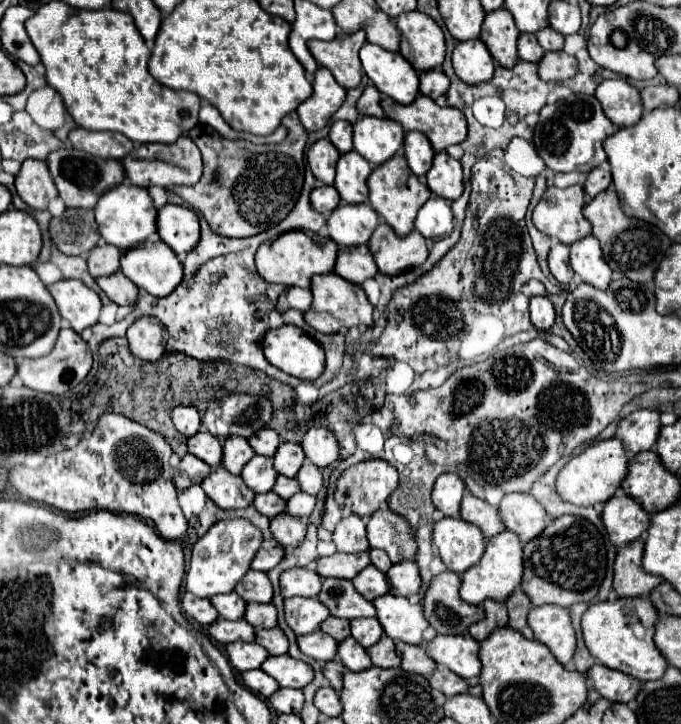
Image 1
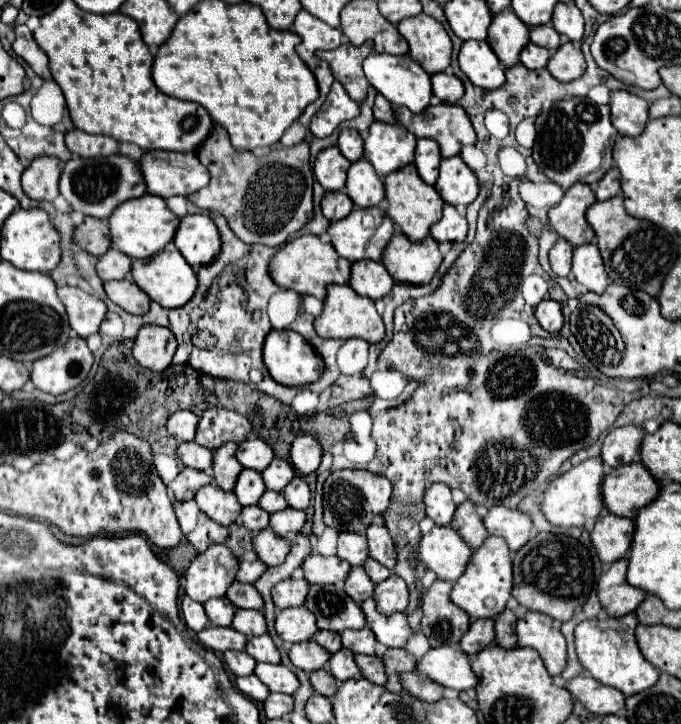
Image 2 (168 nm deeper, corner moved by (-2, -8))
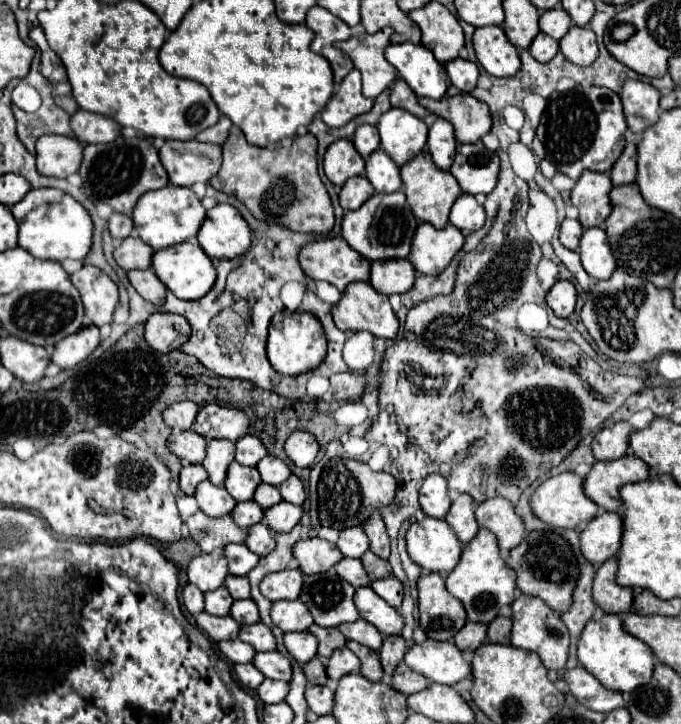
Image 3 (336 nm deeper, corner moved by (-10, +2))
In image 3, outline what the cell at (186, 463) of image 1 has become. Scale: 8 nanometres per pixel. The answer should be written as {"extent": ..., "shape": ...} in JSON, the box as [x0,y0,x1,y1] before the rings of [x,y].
{"extent":[178,464,208,496],"shape":[[[186,464],[182,466],[180,470],[180,476],[178,476],[178,484],[180,484],[180,490],[186,494],[186,496],[192,496],[196,486],[206,480],[208,474],[206,470],[200,466],[200,464]]]}

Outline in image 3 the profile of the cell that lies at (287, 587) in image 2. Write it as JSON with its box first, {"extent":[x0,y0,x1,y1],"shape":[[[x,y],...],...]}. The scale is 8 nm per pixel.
{"extent":[260,570,302,600],"shape":[[[280,570],[268,574],[260,582],[260,592],[270,600],[296,600],[302,588],[302,572],[300,570]]]}

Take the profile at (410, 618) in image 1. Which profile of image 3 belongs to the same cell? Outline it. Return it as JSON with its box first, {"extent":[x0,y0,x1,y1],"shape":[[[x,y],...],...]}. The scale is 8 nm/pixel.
{"extent":[354,586,404,636],"shape":[[[370,586],[356,590],[354,604],[362,620],[370,622],[380,634],[392,636],[402,632],[402,626],[404,626],[402,616],[396,610],[392,610],[392,606],[388,606],[384,600],[380,600],[380,596]]]}

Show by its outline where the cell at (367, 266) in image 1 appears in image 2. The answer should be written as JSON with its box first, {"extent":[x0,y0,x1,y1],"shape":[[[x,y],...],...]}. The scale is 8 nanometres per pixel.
{"extent":[348,260,394,300],"shape":[[[364,260],[364,262],[352,264],[352,274],[350,274],[348,286],[366,298],[378,300],[378,298],[384,298],[386,294],[390,294],[394,280],[386,272],[382,262]]]}

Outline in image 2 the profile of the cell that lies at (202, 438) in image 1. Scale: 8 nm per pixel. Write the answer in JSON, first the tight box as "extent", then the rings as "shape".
{"extent":[178,442,212,472],"shape":[[[198,442],[180,444],[178,458],[188,468],[196,468],[196,470],[204,470],[204,472],[208,472],[212,468],[212,450],[208,450],[206,446],[200,446]]]}

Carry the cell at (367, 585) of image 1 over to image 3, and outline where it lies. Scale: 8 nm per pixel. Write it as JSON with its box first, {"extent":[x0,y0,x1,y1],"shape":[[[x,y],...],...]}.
{"extent":[334,558,370,588],"shape":[[[342,558],[338,564],[334,564],[334,570],[336,570],[336,574],[338,574],[342,580],[350,582],[354,588],[360,588],[360,586],[368,586],[368,584],[370,584],[368,574],[364,572],[360,560]]]}

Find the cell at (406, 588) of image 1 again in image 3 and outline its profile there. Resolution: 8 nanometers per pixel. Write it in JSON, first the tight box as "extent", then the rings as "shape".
{"extent":[370,576,404,608],"shape":[[[388,576],[388,578],[384,578],[384,580],[374,580],[370,586],[372,586],[372,590],[374,590],[384,602],[388,602],[392,608],[400,608],[404,590],[402,590],[402,582],[400,582],[398,578]]]}

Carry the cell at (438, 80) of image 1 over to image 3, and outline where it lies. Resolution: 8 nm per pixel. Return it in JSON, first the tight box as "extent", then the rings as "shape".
{"extent":[446,58,480,92],"shape":[[[456,58],[456,60],[448,62],[446,72],[448,72],[452,84],[462,92],[472,92],[476,88],[476,80],[480,76],[478,66],[464,58]]]}

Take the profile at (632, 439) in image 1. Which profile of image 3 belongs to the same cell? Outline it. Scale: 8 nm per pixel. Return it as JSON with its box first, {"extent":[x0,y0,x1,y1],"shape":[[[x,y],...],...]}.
{"extent":[592,422,632,460],"shape":[[[616,422],[612,428],[602,428],[592,440],[592,454],[596,460],[616,460],[628,450],[628,434],[632,432],[628,422]]]}

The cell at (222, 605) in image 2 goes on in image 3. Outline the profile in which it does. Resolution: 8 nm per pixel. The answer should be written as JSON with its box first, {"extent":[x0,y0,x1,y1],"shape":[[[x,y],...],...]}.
{"extent":[204,586,234,616],"shape":[[[220,586],[220,588],[204,594],[204,612],[212,614],[212,616],[228,616],[232,602],[234,600],[232,600],[230,592],[224,586]]]}

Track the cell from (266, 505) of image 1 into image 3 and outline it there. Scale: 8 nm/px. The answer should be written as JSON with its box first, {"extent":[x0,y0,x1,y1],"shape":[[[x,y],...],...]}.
{"extent":[232,500,264,528],"shape":[[[248,500],[248,502],[240,502],[236,504],[236,508],[232,510],[232,520],[240,526],[240,528],[250,528],[258,522],[262,522],[262,516],[264,516],[264,510],[254,504],[254,500]]]}

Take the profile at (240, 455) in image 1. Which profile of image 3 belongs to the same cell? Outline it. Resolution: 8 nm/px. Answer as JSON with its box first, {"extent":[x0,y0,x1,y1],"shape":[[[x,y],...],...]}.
{"extent":[202,440,234,486],"shape":[[[210,440],[206,444],[206,458],[202,466],[208,472],[208,480],[216,486],[224,484],[226,468],[234,460],[234,442],[230,440]]]}

